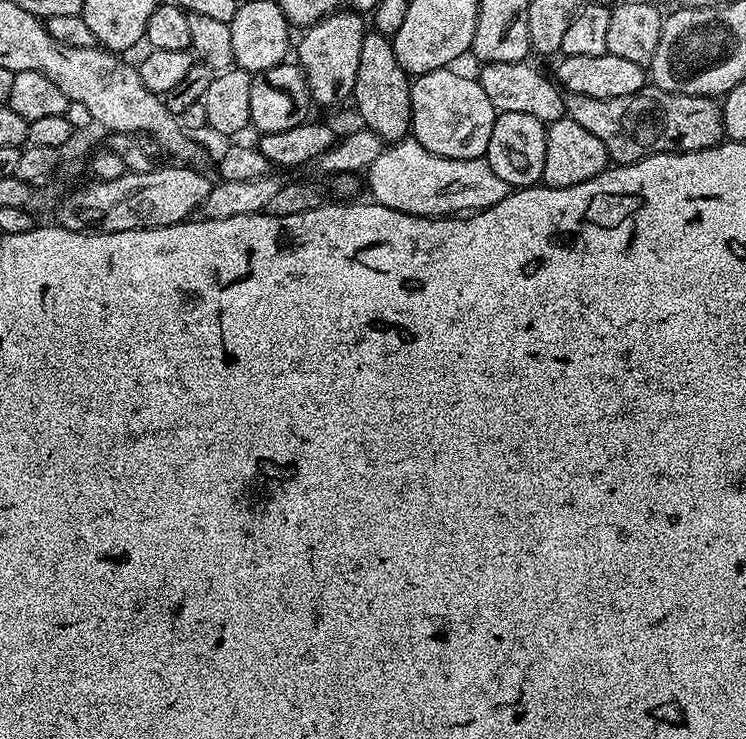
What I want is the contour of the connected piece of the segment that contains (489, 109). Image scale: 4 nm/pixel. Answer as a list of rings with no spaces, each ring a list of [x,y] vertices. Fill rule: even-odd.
[[[451,67],[439,68],[411,81],[412,131],[411,135],[430,154],[455,160],[479,160],[487,157],[490,130],[498,115],[495,106],[486,98],[479,79],[452,72]]]

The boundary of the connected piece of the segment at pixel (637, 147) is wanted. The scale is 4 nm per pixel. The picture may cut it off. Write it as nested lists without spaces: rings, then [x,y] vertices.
[[[646,86],[634,94],[622,94],[622,98],[586,98],[586,94],[567,93],[564,111],[578,126],[590,130],[606,146],[606,154],[613,165],[637,164],[642,158],[663,152],[697,152],[725,143],[722,104],[711,96],[691,96],[664,92],[655,86]]]

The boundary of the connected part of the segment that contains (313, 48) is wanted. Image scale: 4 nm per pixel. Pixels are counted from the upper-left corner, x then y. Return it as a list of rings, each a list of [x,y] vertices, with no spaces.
[[[337,10],[329,16],[323,16],[317,24],[309,24],[303,29],[304,37],[300,45],[295,45],[294,56],[301,68],[304,69],[304,77],[308,83],[308,93],[312,96],[313,105],[340,104],[351,97],[354,90],[354,82],[358,78],[358,58],[362,58],[362,38],[366,31],[366,20],[361,13],[355,10]]]

